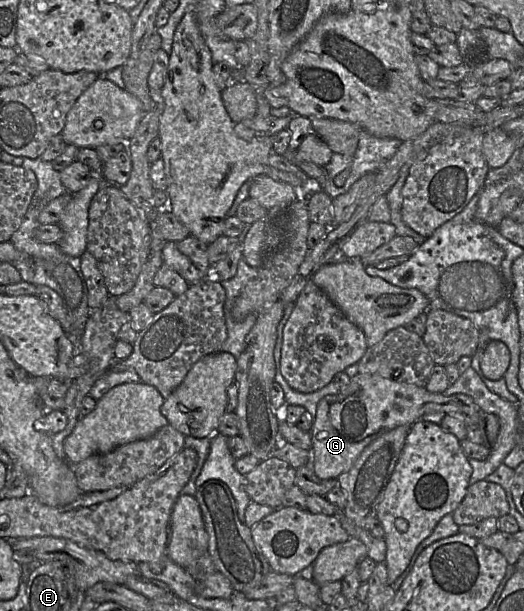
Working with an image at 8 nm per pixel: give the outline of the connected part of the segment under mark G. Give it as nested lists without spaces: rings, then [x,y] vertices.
[[[357,373],[351,378],[350,384],[345,389],[335,395],[325,396],[318,403],[313,426],[309,431],[312,437],[311,464],[313,471],[320,479],[337,479],[341,473],[352,467],[365,447],[387,431],[403,425],[412,426],[424,415],[433,412],[456,416],[462,419],[467,426],[478,425],[480,411],[482,410],[473,399],[465,394],[446,396],[442,393],[431,393],[426,387],[385,379],[379,375]]]

